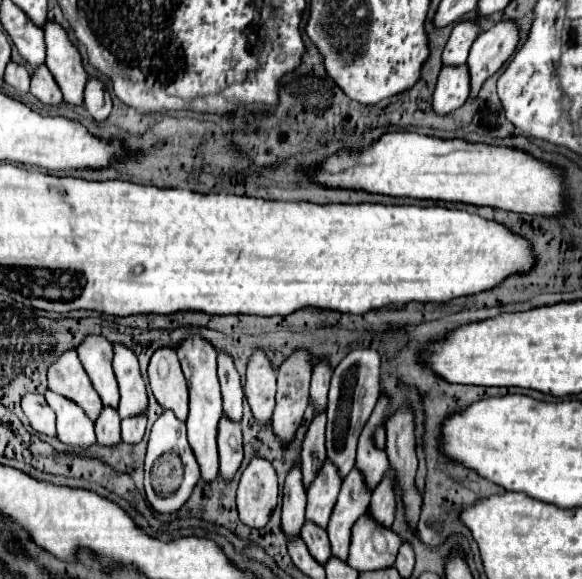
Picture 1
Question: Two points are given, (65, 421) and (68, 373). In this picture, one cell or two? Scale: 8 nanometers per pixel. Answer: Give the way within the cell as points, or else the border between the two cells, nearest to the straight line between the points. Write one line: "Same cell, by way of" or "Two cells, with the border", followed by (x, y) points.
Two cells, with the border (49, 390), (62, 395), (62, 397), (66, 397), (70, 401), (74, 401), (95, 422)

